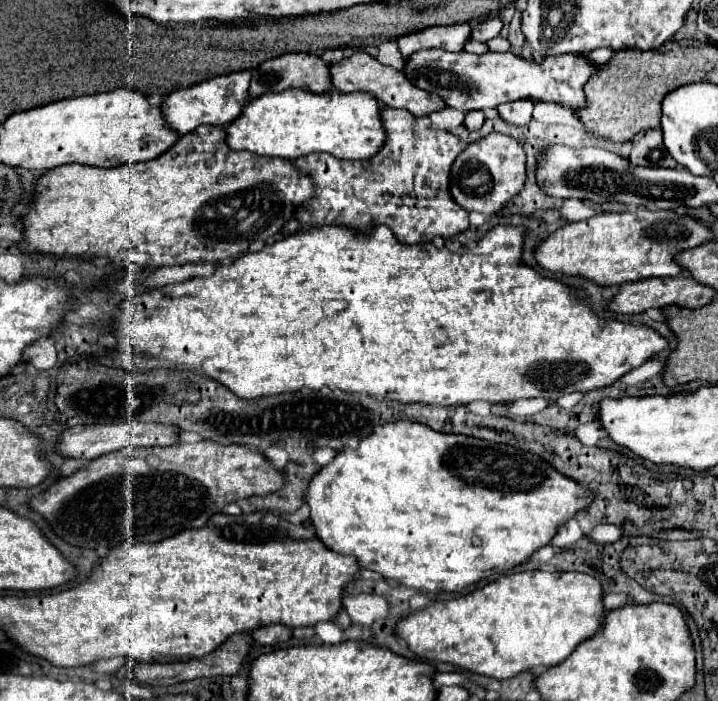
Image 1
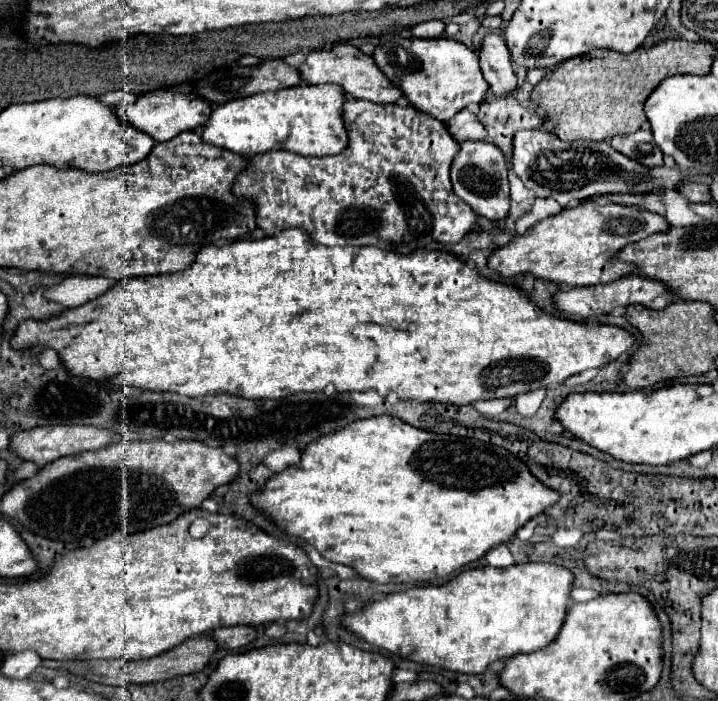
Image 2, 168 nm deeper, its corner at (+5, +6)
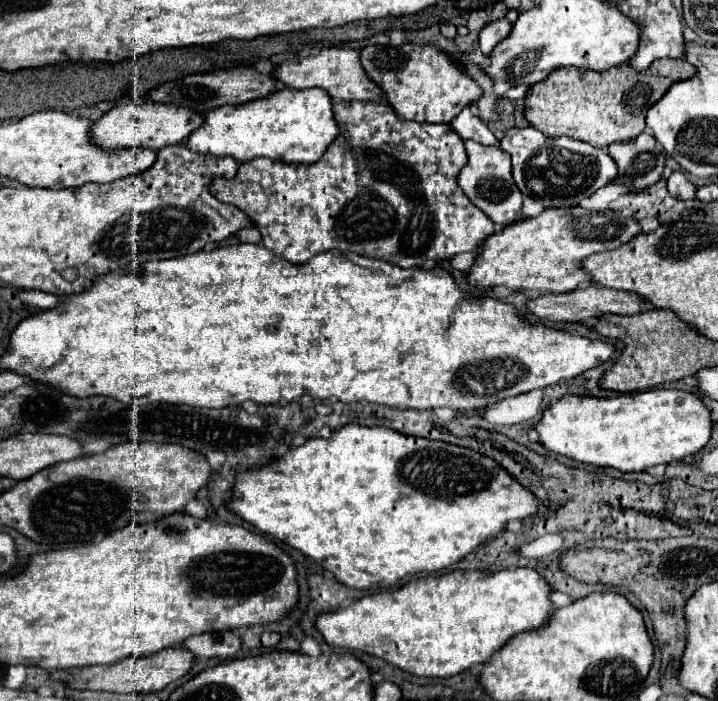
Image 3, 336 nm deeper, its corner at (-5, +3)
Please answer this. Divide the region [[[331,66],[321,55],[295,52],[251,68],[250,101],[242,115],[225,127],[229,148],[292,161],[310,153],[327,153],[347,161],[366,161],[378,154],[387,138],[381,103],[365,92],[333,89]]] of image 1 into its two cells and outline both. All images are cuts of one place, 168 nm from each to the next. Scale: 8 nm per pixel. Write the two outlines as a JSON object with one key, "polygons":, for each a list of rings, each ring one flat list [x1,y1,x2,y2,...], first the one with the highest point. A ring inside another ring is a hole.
{"polygons":[[[302,52,284,53,271,60,265,60,256,69,251,68,249,99,269,92,281,92,288,88,302,88,317,93,328,92,333,89,330,75,331,66,332,64,322,59,321,55]],[[288,88,281,92,269,92,251,99,240,117,225,127,226,144,231,150,248,151,263,157,279,157,294,160,310,153,327,153,347,161,366,161,383,148,387,132,382,123,382,105,365,92,328,90,317,93,302,88]]]}

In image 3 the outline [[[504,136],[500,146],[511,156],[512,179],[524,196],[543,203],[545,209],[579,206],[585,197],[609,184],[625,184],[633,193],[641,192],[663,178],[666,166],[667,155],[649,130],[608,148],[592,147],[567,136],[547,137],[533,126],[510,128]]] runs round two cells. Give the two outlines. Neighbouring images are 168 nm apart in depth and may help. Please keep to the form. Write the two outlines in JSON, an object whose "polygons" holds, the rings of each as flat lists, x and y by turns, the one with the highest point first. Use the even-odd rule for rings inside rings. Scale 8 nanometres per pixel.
{"polygons":[[[533,126,510,128,500,139,500,146,511,156,512,179,524,196,543,203,545,209,572,208,618,178,617,163,608,148,596,148,586,141,562,136,547,137]],[[651,131,643,132,630,141,611,143,608,150,618,168,614,184,625,184,636,193,663,178,667,155]]]}

